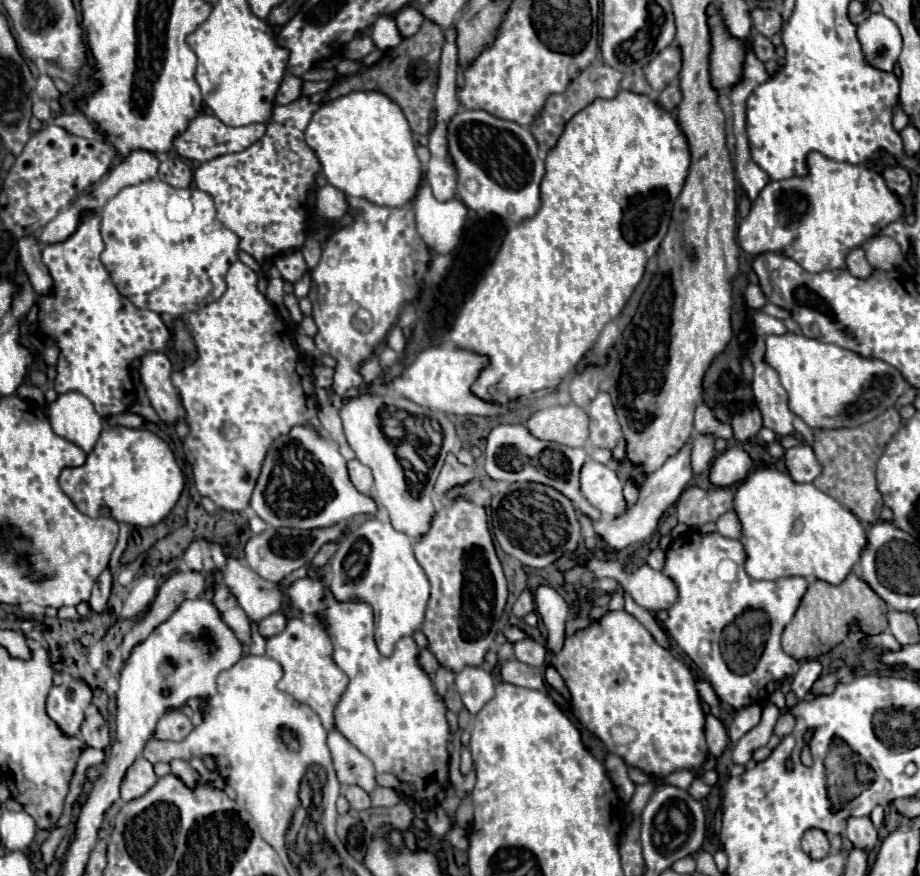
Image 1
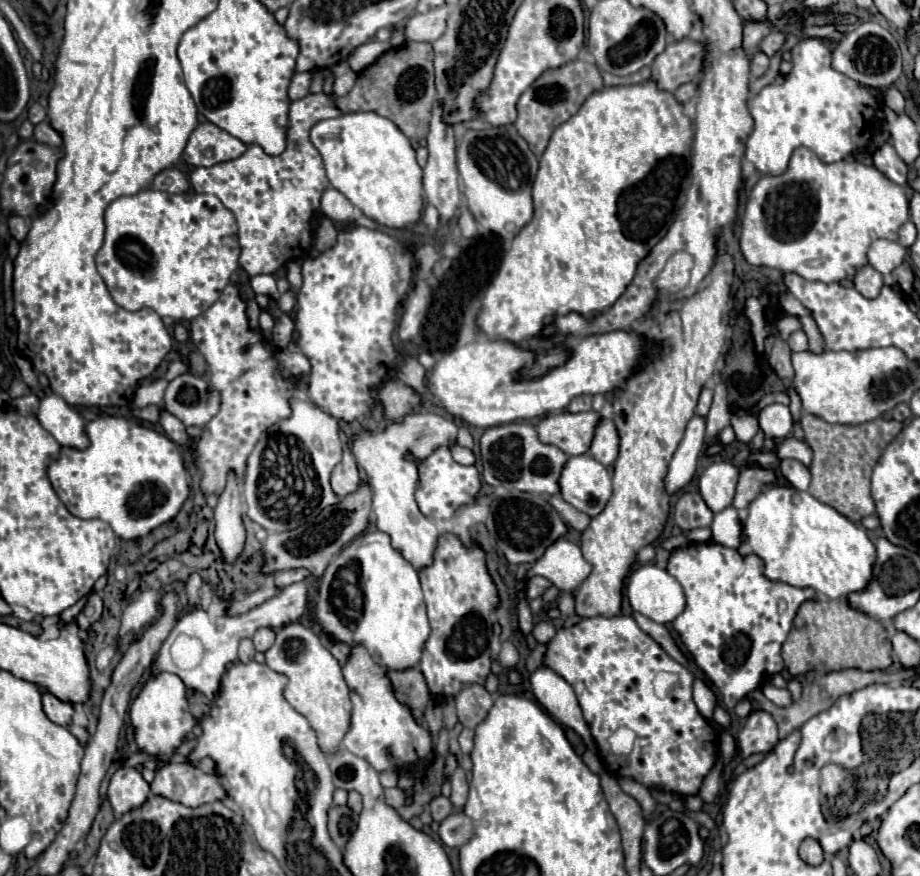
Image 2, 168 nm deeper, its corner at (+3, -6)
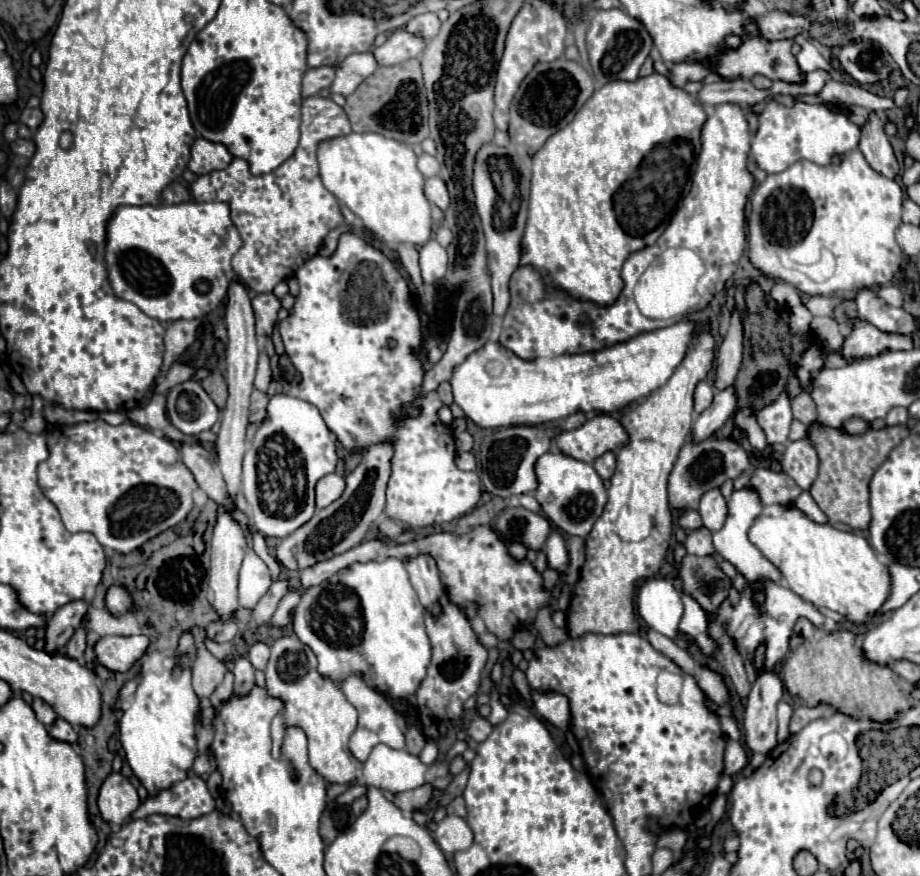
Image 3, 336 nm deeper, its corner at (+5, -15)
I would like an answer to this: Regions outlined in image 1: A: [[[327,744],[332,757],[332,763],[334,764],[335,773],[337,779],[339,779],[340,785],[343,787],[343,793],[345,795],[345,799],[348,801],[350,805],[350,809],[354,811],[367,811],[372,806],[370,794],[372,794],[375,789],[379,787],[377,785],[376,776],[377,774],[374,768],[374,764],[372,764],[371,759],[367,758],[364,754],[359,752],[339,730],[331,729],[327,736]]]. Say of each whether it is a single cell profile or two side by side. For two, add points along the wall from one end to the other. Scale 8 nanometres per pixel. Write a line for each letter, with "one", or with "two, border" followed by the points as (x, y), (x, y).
A: two, border (343, 788), (351, 784), (359, 785), (369, 794)

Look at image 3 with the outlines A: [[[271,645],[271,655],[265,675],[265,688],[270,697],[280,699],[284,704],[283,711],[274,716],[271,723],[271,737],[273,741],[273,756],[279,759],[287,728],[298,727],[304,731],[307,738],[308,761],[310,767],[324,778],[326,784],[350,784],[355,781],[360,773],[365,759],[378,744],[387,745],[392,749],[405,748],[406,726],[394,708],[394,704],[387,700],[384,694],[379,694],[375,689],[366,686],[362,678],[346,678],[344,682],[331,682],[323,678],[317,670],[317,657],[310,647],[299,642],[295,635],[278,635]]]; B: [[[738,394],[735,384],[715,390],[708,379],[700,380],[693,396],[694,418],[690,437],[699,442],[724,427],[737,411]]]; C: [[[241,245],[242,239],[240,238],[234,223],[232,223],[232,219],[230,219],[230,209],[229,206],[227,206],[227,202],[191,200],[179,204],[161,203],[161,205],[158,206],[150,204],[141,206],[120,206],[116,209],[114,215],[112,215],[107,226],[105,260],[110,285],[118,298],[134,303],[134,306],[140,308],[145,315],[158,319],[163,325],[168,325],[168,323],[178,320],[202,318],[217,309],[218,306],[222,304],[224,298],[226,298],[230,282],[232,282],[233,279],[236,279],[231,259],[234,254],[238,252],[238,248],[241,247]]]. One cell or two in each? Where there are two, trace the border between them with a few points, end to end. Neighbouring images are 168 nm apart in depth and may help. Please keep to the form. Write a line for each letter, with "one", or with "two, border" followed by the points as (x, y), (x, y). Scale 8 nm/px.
A: two, border (340, 684), (341, 692), (356, 712), (356, 727), (349, 736), (348, 747), (362, 762)
B: two, border (715, 390), (709, 405), (703, 411), (694, 415)
C: one

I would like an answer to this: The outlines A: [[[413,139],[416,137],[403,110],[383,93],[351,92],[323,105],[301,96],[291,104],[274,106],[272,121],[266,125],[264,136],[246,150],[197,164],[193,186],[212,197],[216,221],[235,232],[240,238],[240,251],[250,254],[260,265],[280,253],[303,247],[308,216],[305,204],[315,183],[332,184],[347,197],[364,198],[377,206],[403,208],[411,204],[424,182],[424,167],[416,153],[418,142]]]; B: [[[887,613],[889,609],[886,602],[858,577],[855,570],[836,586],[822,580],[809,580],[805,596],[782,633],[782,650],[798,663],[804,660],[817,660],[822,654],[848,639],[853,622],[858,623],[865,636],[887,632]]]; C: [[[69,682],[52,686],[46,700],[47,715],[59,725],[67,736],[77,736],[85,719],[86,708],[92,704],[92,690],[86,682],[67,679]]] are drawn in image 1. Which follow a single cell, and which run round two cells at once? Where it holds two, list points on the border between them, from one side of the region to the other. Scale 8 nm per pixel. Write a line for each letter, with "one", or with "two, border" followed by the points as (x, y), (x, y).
A: two, border (320, 105), (304, 129), (304, 140), (320, 164), (320, 169), (314, 176), (315, 182)
B: one
C: one

